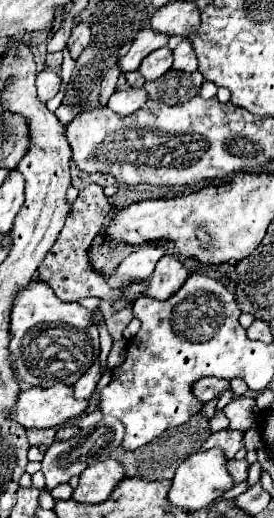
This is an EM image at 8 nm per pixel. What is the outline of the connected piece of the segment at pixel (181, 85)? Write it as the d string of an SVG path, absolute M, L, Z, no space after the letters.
M170 69L156 81L144 83L144 89L148 91L150 99L162 101L166 105L174 105L174 103L190 101L192 97L196 97L202 83L204 83L204 77L198 71L182 73L182 71Z

